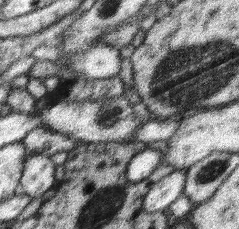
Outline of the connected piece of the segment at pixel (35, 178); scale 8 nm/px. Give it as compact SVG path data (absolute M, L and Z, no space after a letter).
M28 151L20 192L39 198L58 186L57 163L49 155L36 155Z

